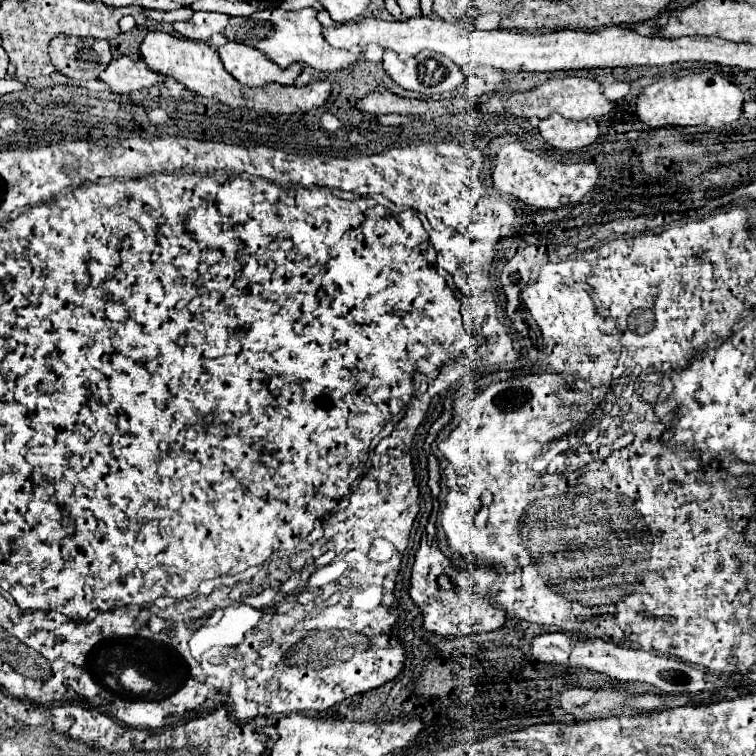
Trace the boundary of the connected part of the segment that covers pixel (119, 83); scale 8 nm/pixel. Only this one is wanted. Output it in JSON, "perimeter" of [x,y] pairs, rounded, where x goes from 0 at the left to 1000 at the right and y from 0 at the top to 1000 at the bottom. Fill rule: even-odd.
{"perimeter":[[[160,74],[144,82],[144,87],[131,98],[131,106],[142,111],[144,122],[168,124],[168,122],[179,122],[179,119],[189,119],[210,111],[210,101],[213,98],[208,95],[179,87],[173,77]]]}

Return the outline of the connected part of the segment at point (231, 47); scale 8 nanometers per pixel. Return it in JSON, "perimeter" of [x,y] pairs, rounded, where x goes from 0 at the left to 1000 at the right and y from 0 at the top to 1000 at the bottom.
{"perimeter":[[[300,56],[298,61],[292,61],[290,74],[300,95],[329,116],[345,116],[358,108],[388,114],[390,103],[398,98],[396,85],[388,85],[377,93],[364,90],[364,85],[358,85],[358,79],[353,79],[343,66],[327,63],[324,58],[313,58],[313,56]]]}

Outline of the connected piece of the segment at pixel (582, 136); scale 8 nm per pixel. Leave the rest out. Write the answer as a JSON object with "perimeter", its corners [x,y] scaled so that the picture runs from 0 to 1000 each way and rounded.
{"perimeter":[[[729,151],[726,156],[718,156],[713,161],[713,175],[726,193],[747,201],[779,193],[792,180],[792,169],[787,159],[776,156],[761,161],[761,159],[747,159],[739,151]]]}

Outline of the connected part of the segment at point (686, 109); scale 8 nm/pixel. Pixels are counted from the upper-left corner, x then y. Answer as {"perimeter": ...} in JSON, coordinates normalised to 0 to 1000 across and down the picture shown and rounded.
{"perimeter":[[[946,95],[911,98],[903,103],[869,106],[856,114],[843,132],[843,153],[858,169],[885,169],[885,167],[938,167],[954,169],[980,156],[983,148],[980,119]]]}

